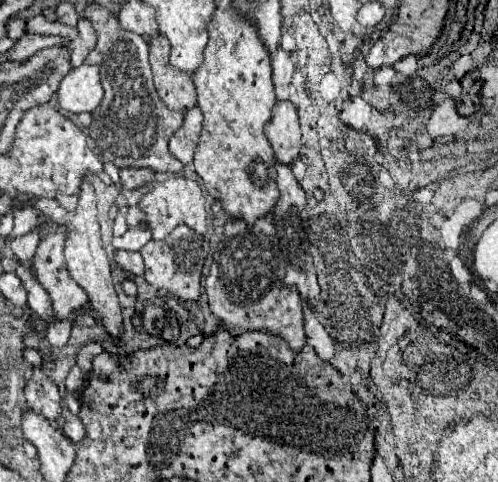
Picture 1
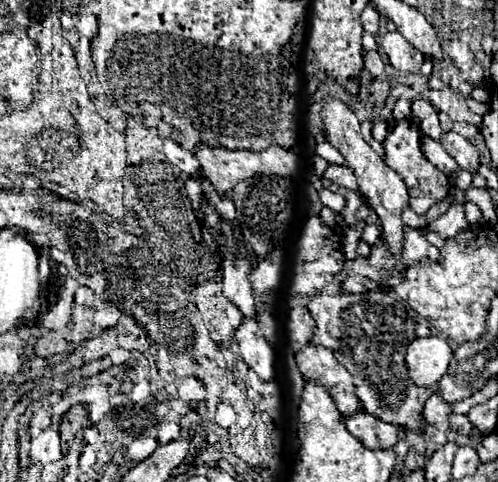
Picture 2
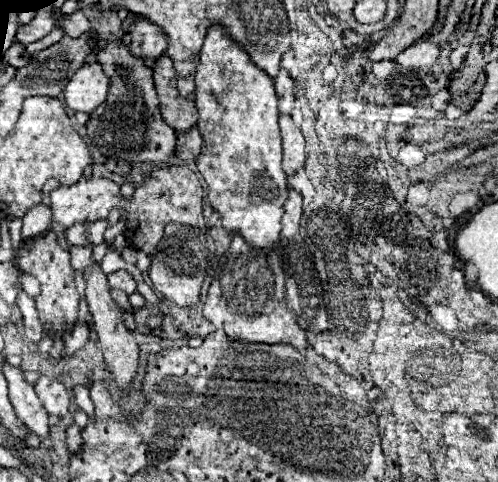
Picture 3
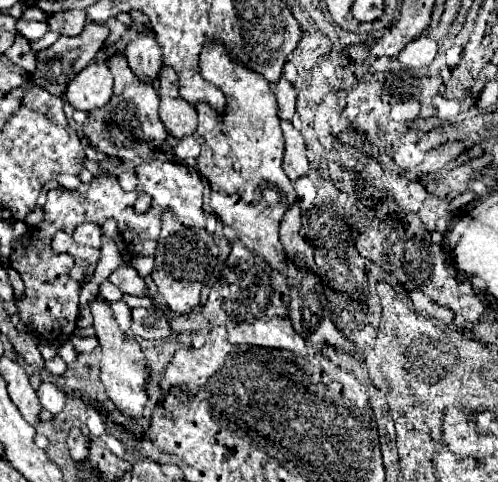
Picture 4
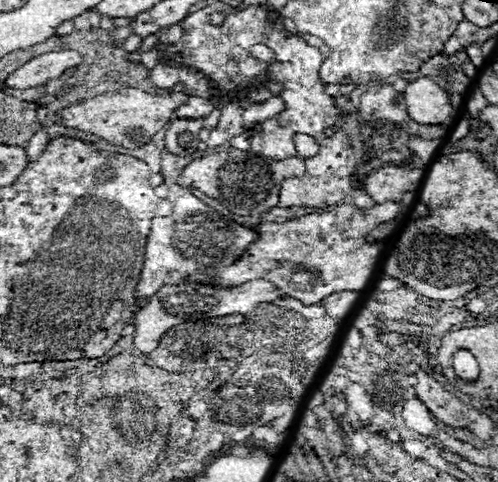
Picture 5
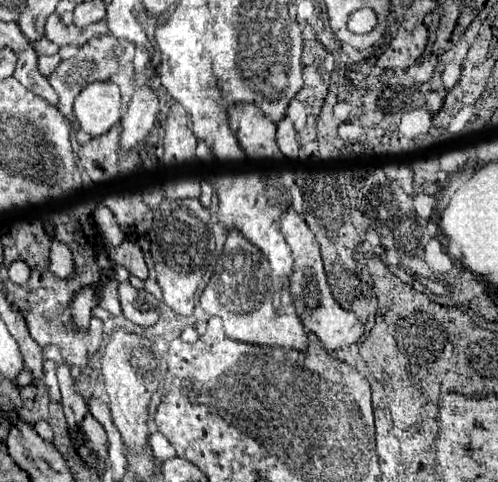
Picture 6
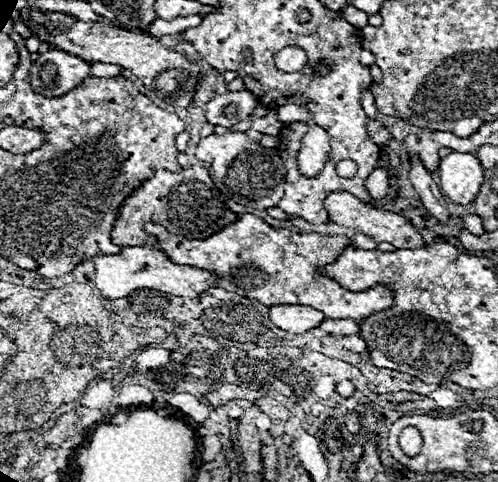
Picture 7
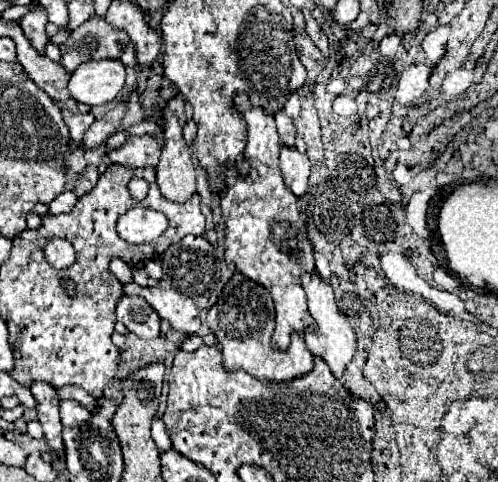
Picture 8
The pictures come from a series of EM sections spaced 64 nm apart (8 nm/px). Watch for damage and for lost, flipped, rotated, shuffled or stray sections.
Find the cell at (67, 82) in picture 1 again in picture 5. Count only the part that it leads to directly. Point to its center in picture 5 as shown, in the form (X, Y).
(426, 103)

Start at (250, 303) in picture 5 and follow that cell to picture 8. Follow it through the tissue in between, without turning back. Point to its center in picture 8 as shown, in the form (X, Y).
(335, 341)

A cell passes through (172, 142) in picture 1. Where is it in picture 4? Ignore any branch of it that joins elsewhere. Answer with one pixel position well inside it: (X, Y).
(189, 148)

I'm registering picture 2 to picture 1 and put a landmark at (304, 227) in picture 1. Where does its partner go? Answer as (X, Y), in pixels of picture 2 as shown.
(219, 266)

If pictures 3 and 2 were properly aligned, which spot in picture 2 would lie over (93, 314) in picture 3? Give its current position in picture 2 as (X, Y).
(367, 140)

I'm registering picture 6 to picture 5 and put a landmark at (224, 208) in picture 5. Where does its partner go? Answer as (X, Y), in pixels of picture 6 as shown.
(210, 258)

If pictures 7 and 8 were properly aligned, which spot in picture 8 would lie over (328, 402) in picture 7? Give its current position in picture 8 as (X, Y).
(356, 97)

